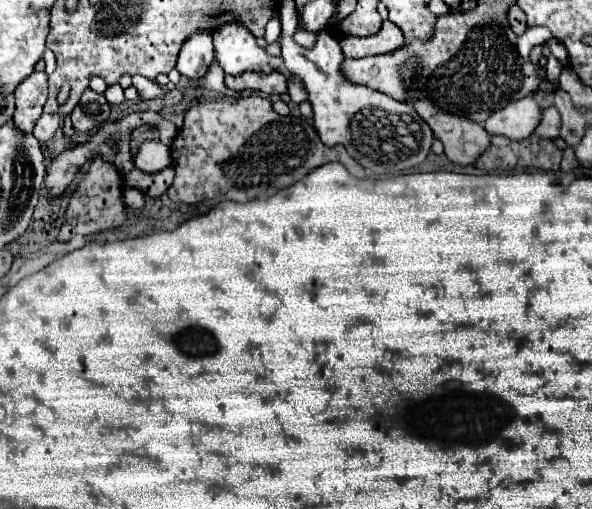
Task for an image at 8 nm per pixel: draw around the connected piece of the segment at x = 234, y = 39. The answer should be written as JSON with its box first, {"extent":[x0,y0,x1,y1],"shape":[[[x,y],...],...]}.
{"extent":[213,23,283,75],"shape":[[[227,23],[213,31],[215,55],[229,75],[239,75],[263,65],[279,69],[283,63],[277,57],[267,55],[255,41],[253,33],[241,23]]]}

